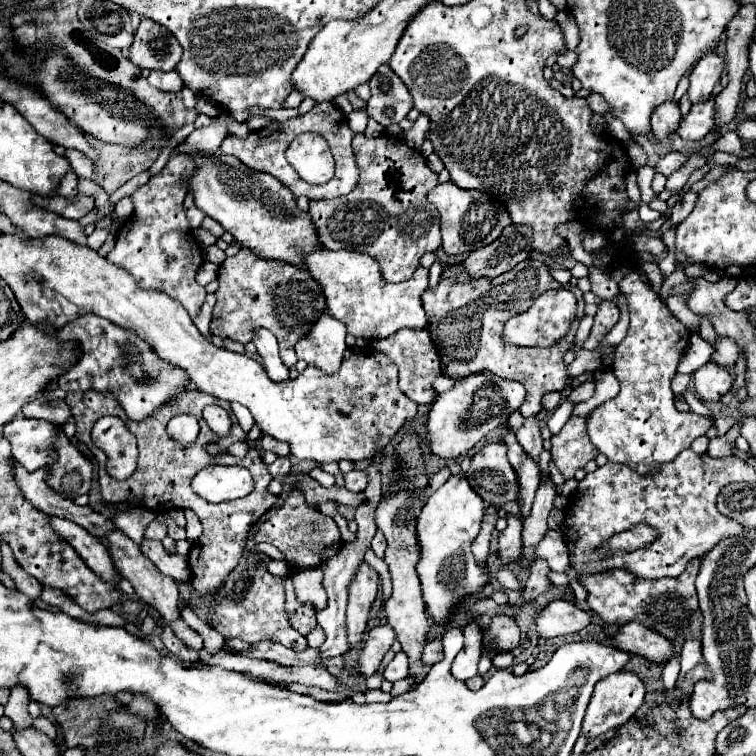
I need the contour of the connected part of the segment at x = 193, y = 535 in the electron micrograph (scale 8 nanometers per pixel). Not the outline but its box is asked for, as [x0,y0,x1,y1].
[185,510,201,542]

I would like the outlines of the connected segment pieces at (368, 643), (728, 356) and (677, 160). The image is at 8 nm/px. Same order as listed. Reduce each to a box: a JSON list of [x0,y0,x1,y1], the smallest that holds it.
[[359,624,395,676],[713,338,739,368],[655,152,687,176]]

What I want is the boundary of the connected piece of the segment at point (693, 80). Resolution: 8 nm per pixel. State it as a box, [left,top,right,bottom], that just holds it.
[687,54,723,104]

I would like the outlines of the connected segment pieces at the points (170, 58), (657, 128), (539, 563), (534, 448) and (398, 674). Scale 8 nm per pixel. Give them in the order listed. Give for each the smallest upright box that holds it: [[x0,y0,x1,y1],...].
[[129,18,181,70],[651,100,681,142],[523,558,553,600],[515,416,543,458],[383,652,409,682]]

